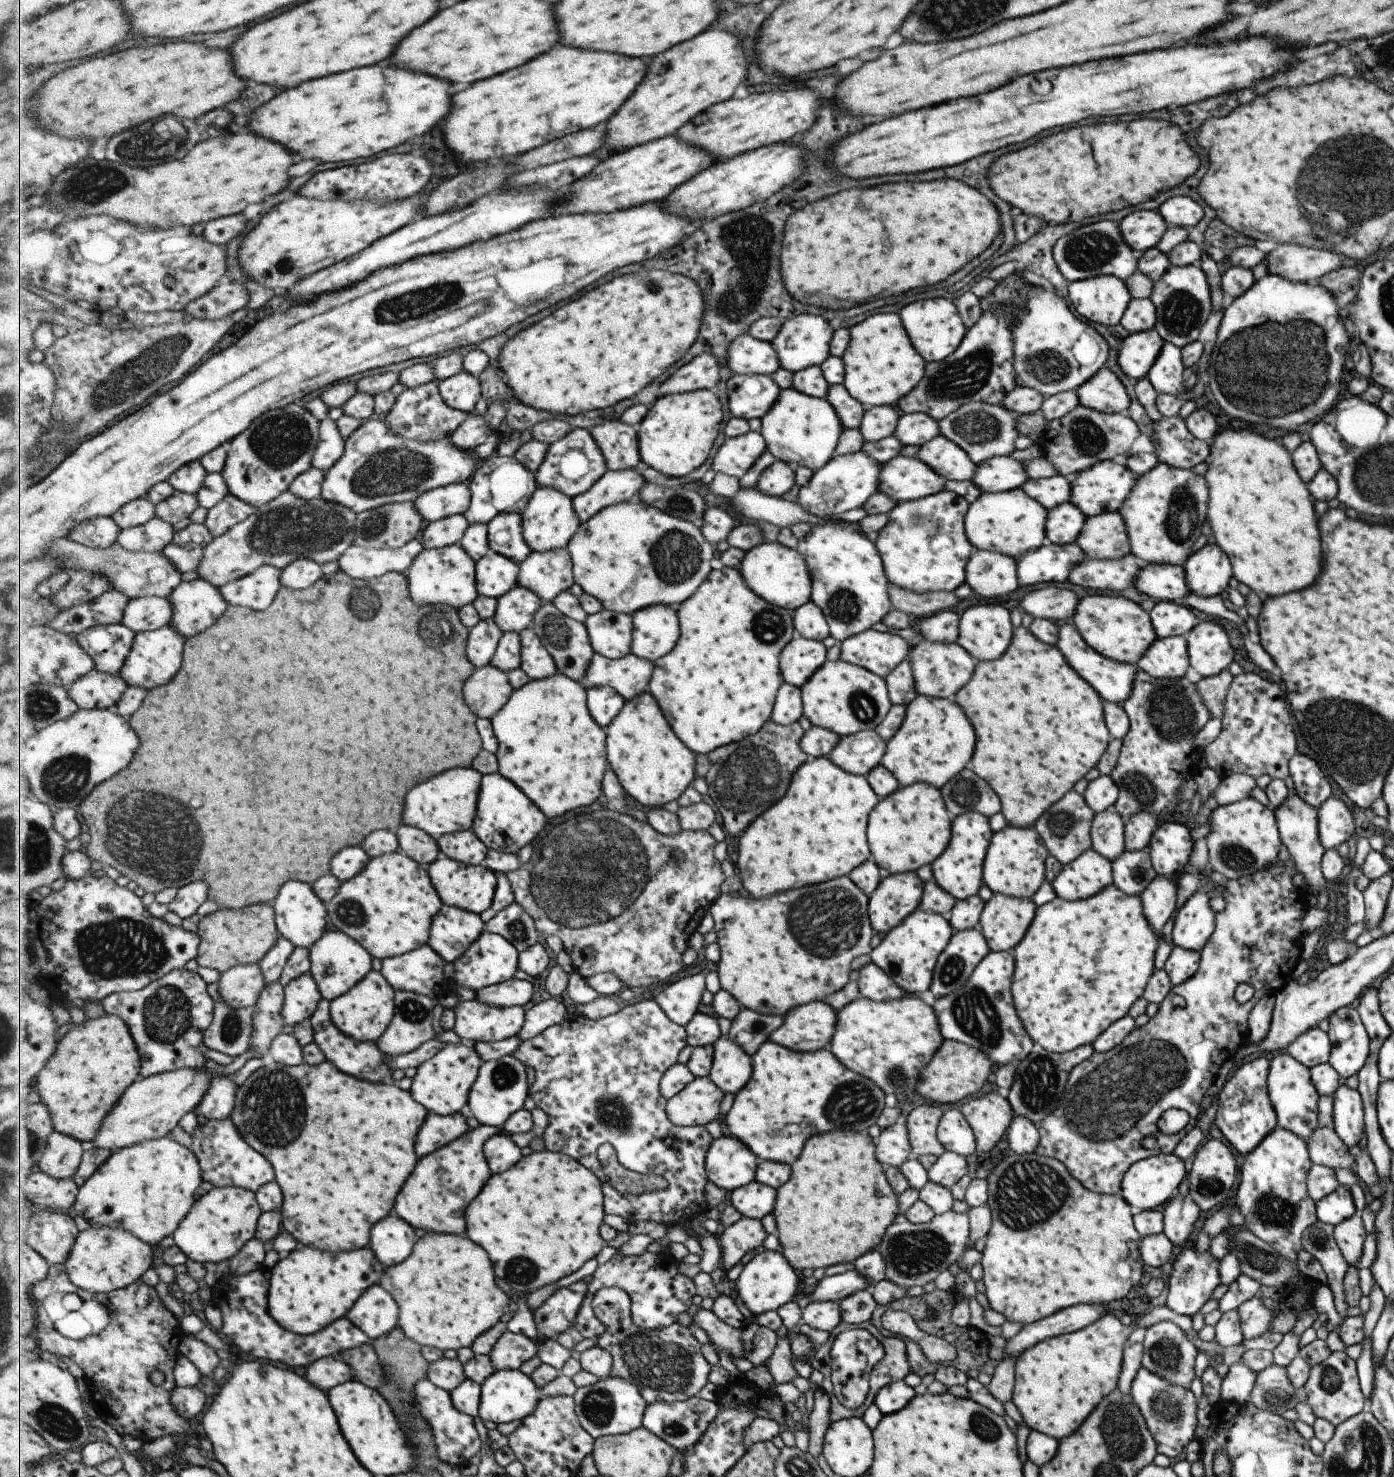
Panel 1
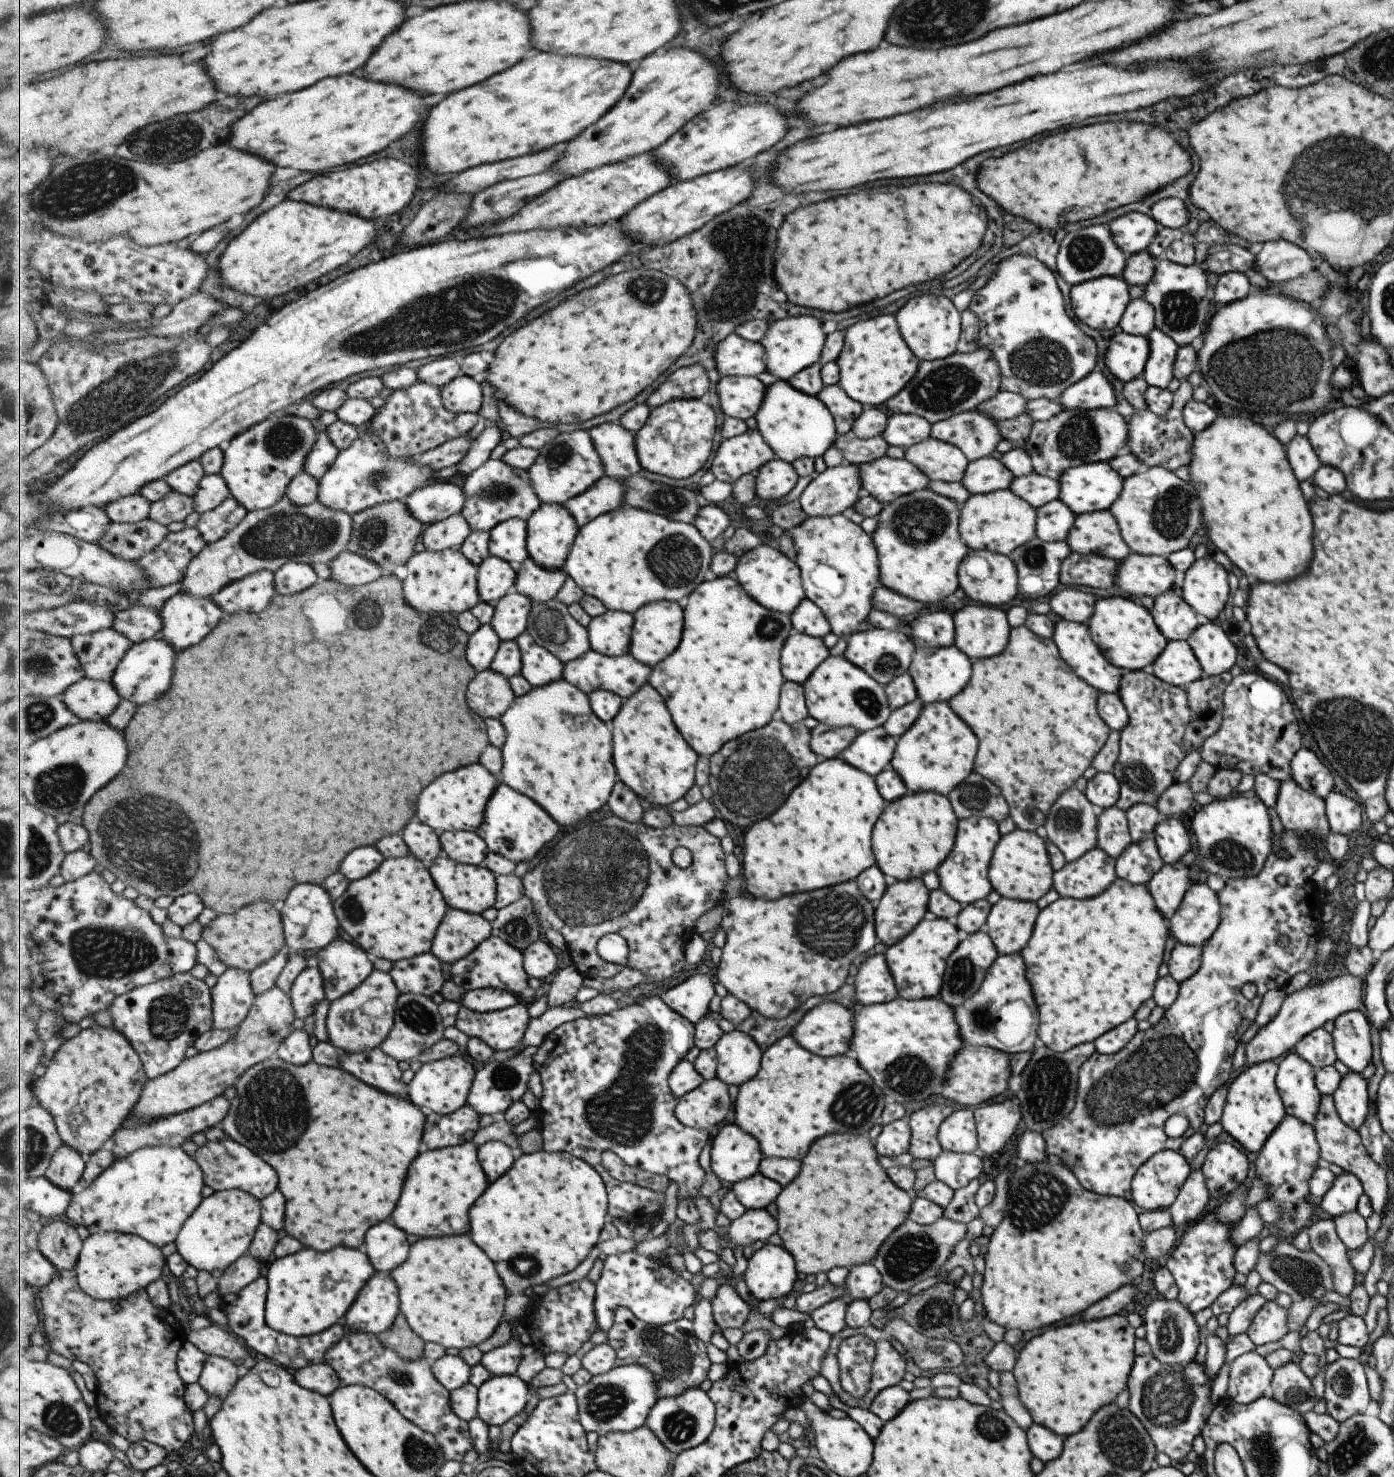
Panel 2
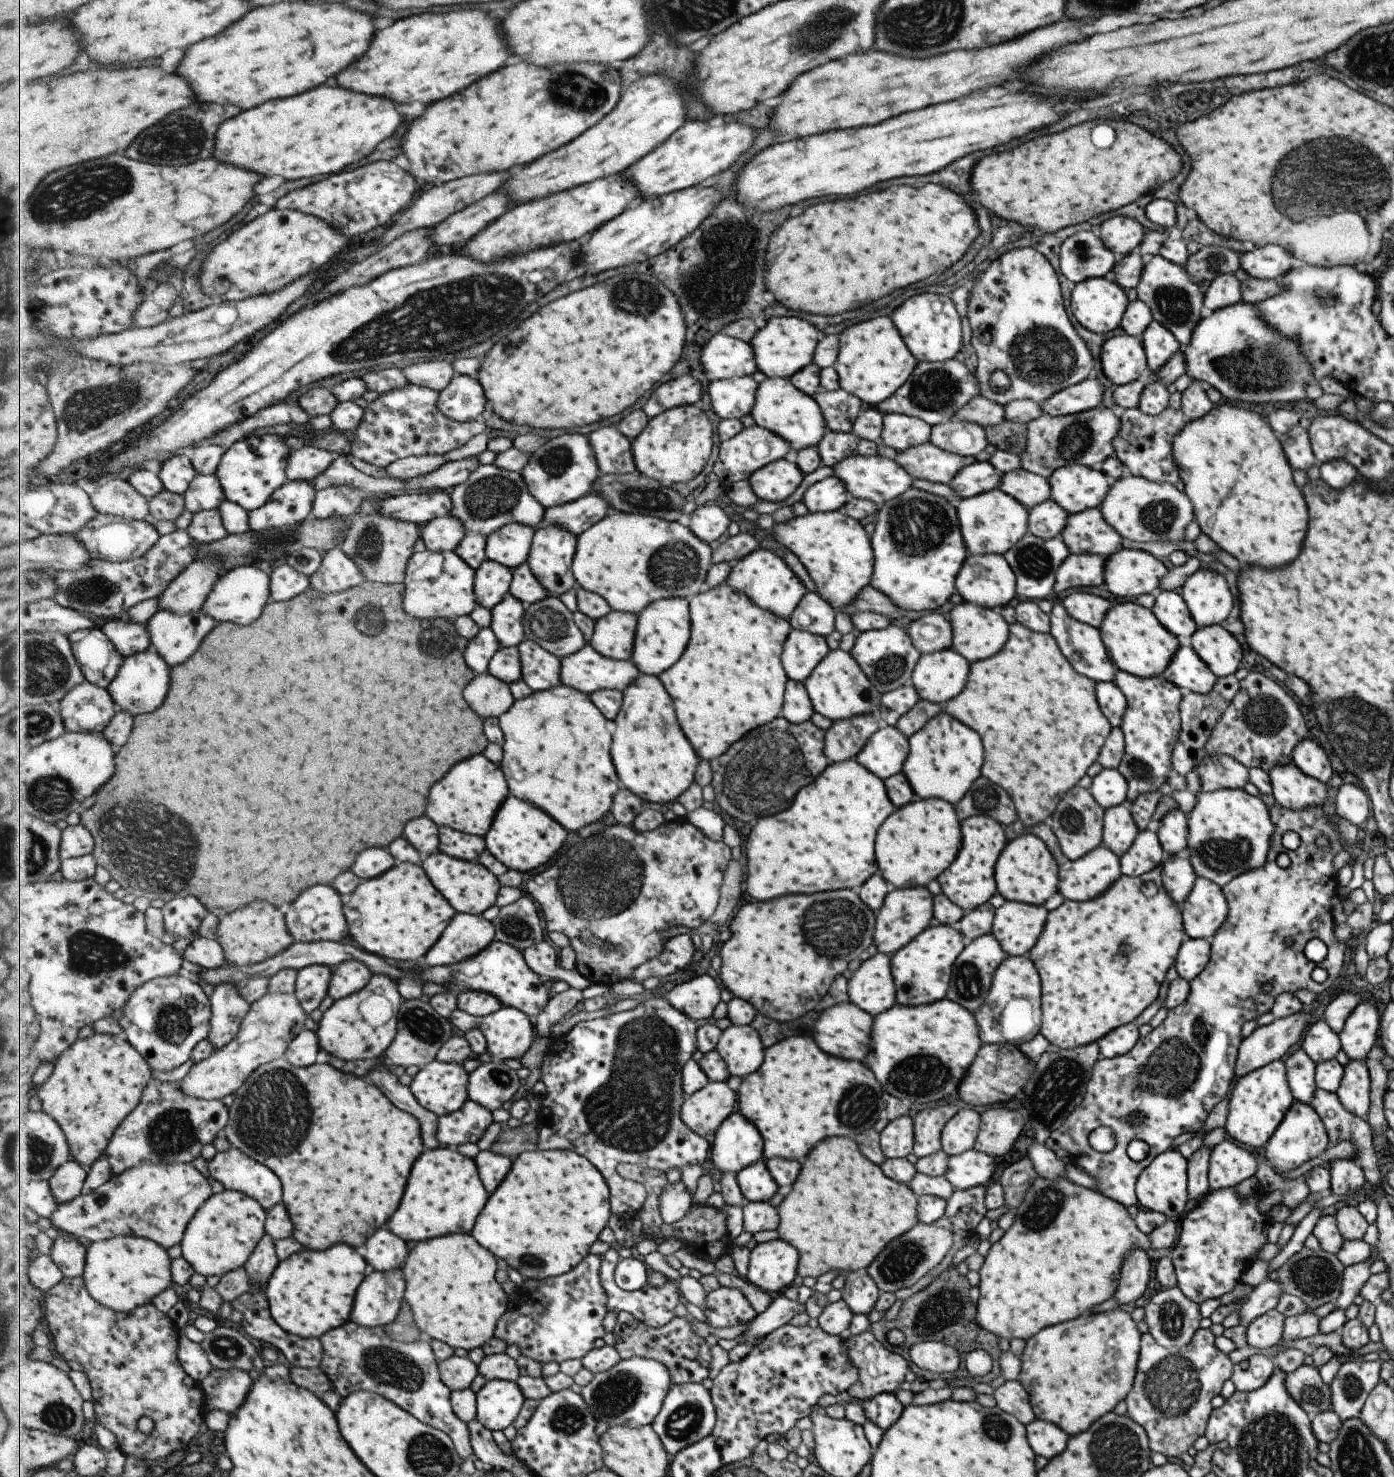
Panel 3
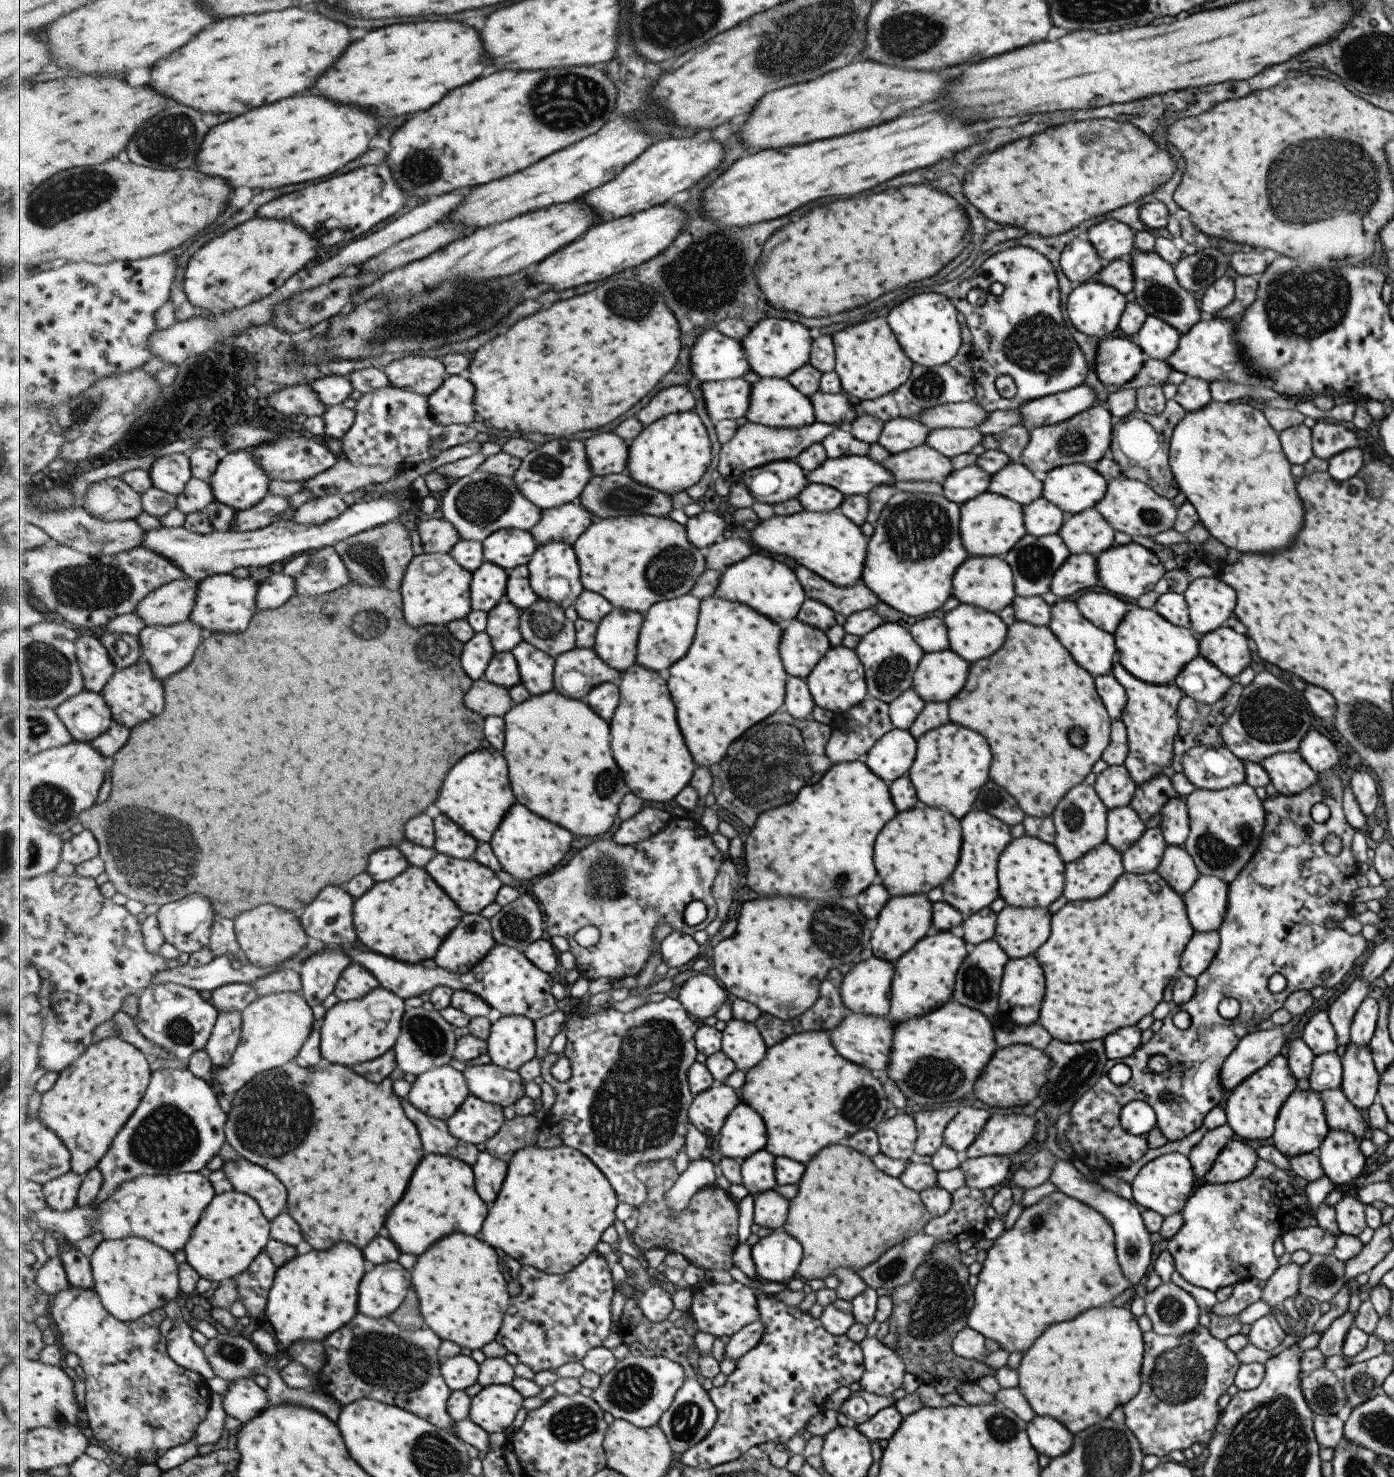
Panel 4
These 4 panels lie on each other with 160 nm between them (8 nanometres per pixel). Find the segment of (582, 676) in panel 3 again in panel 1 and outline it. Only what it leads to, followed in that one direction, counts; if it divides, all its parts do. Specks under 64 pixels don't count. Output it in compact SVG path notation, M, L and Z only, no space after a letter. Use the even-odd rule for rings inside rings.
M596 653L592 658L592 662L581 684L588 690L591 687L611 687L621 693L625 700L636 699L650 690L653 671L656 670L656 663L641 658L636 654L628 654L627 656L612 659L601 653Z

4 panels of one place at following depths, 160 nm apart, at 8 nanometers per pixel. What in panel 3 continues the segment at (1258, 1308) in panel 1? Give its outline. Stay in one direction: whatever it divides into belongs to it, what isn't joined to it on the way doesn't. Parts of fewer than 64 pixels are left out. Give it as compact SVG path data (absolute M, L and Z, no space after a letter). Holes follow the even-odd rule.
M1271 1309L1247 1325L1246 1342L1256 1349L1268 1349L1277 1344L1282 1336L1284 1316Z

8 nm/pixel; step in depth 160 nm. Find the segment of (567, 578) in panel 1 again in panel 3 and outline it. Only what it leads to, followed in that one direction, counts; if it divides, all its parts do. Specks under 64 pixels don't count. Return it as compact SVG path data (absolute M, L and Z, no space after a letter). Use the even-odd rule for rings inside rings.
M528 563L522 564L514 571L510 592L524 604L541 602L550 595L550 592L537 580L535 573Z

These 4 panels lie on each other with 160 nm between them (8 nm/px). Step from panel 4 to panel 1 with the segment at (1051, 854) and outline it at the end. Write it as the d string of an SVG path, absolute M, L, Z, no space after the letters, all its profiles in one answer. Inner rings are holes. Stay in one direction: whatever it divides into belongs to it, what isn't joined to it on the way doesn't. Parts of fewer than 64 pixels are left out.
M1012 827L994 832L982 862L982 882L992 893L1017 898L1031 898L1044 881L1044 860L1048 855L1041 837L1032 827Z

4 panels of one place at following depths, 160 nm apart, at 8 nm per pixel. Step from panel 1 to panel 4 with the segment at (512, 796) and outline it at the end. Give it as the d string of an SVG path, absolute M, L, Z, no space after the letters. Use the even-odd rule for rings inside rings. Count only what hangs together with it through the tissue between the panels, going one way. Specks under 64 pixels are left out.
M517 802L512 810L505 815L500 830L491 839L490 844L501 861L502 870L517 880L529 882L533 878L552 873L563 862L563 858L567 856L567 852L571 850L573 840L575 840L575 835L569 834L569 831Z

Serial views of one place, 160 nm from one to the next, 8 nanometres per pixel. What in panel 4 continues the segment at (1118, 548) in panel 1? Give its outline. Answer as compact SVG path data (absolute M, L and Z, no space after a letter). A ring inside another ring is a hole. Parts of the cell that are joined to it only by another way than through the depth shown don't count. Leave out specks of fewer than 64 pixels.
M1094 506L1066 516L1056 533L1071 555L1087 553L1095 557L1114 545L1113 527Z

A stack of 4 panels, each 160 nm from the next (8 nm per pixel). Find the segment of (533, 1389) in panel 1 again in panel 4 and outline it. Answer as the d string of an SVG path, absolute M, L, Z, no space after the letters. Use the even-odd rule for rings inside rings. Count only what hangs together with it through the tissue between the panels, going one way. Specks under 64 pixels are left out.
M491 1385L472 1398L470 1419L490 1432L505 1432L515 1422L525 1397L513 1385Z

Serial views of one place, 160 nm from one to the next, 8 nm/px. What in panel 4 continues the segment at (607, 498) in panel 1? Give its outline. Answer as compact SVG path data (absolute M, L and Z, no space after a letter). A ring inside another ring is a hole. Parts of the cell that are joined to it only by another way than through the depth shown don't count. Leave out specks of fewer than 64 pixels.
M578 500L544 511L541 522L530 531L539 546L553 541L574 545L592 525L595 516Z

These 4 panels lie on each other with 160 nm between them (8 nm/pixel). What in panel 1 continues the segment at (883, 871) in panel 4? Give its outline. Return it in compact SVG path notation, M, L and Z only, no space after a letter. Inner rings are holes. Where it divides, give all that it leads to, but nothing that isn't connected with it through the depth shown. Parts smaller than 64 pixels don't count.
M925 783L900 787L879 802L868 814L866 841L871 859L891 873L906 873L931 864L949 842L951 818L946 811L941 793Z

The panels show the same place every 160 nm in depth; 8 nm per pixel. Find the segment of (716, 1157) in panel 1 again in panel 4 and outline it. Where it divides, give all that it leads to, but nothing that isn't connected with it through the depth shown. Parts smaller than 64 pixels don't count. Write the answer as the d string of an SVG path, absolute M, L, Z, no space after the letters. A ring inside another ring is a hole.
M744 1100L729 1115L720 1134L719 1152L723 1157L744 1161L768 1146L768 1128L761 1113Z

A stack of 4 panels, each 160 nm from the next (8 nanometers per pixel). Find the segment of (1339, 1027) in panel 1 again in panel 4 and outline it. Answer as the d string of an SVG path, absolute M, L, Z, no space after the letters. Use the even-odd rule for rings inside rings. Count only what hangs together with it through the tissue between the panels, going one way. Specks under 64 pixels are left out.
M1373 993L1361 1001L1350 1024L1350 1042L1356 1045L1367 1045L1376 1027L1378 1004Z

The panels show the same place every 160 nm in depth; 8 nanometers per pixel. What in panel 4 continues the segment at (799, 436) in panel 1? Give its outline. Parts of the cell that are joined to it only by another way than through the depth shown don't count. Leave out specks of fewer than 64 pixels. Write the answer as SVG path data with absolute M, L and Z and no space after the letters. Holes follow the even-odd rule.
M765 377L752 384L750 407L745 418L752 423L778 429L801 428L815 422L815 410L808 397L787 379Z

